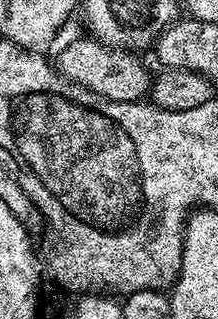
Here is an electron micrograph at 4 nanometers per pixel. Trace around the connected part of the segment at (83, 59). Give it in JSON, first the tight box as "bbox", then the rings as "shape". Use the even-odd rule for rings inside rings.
{"bbox":[60,37,154,104],"shape":[[[91,37],[78,38],[67,44],[60,52],[60,72],[68,80],[89,88],[101,101],[130,102],[135,104],[149,95],[154,83],[148,77],[148,68],[139,60],[139,55],[123,48],[110,48]]]}

